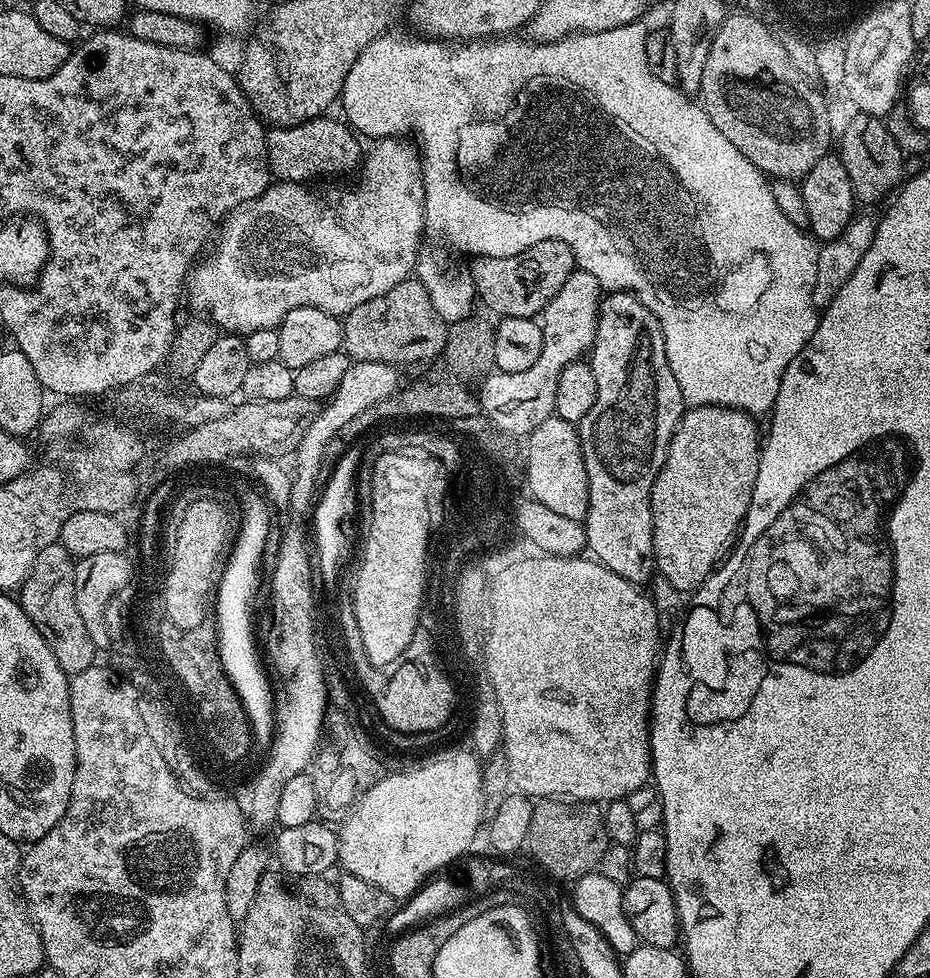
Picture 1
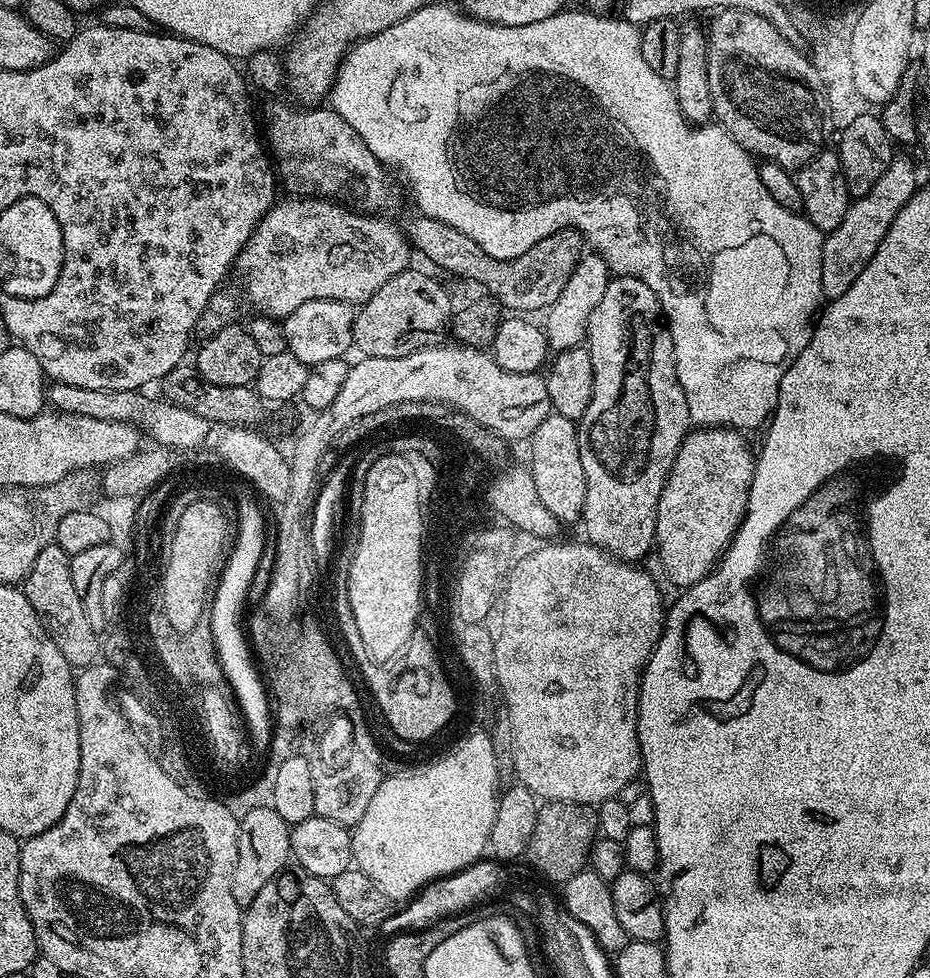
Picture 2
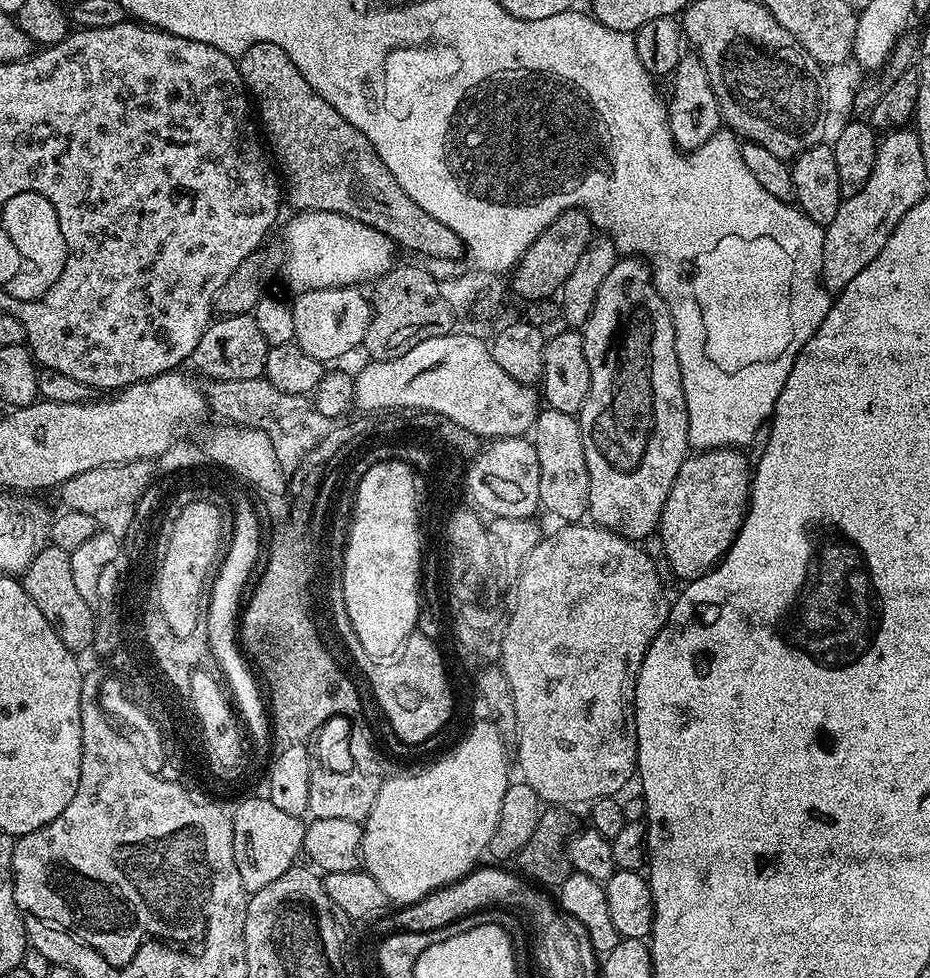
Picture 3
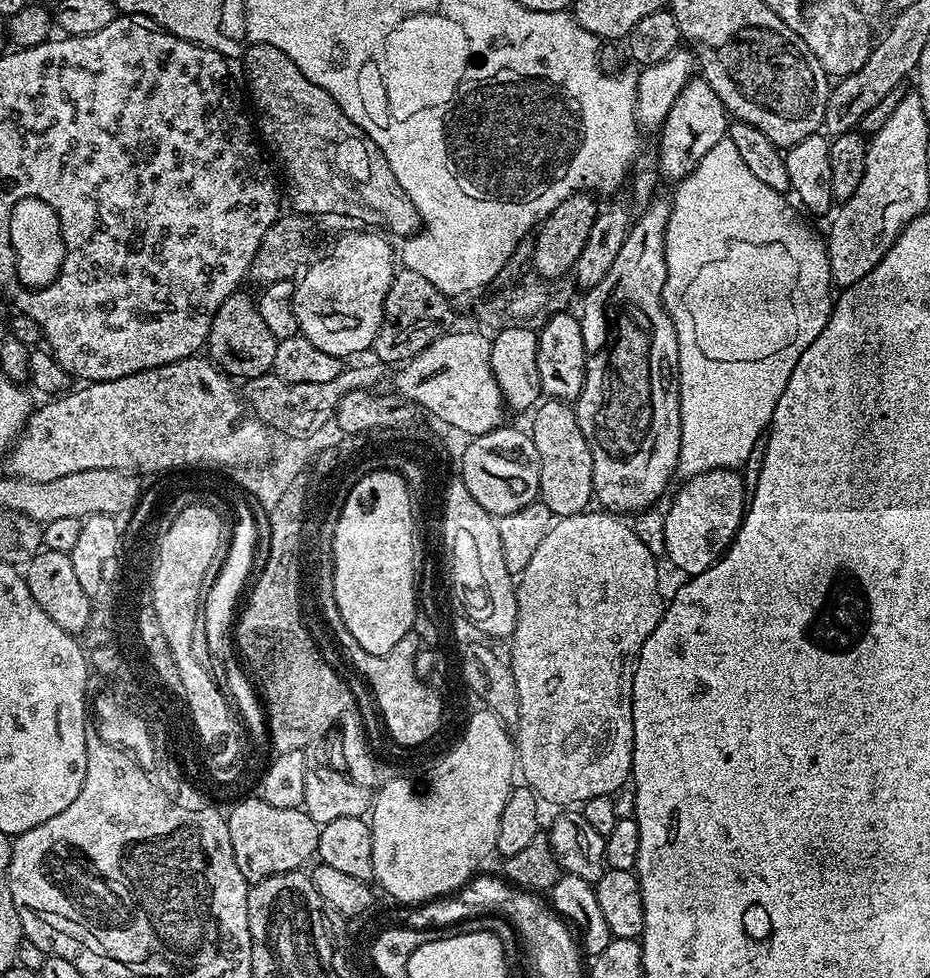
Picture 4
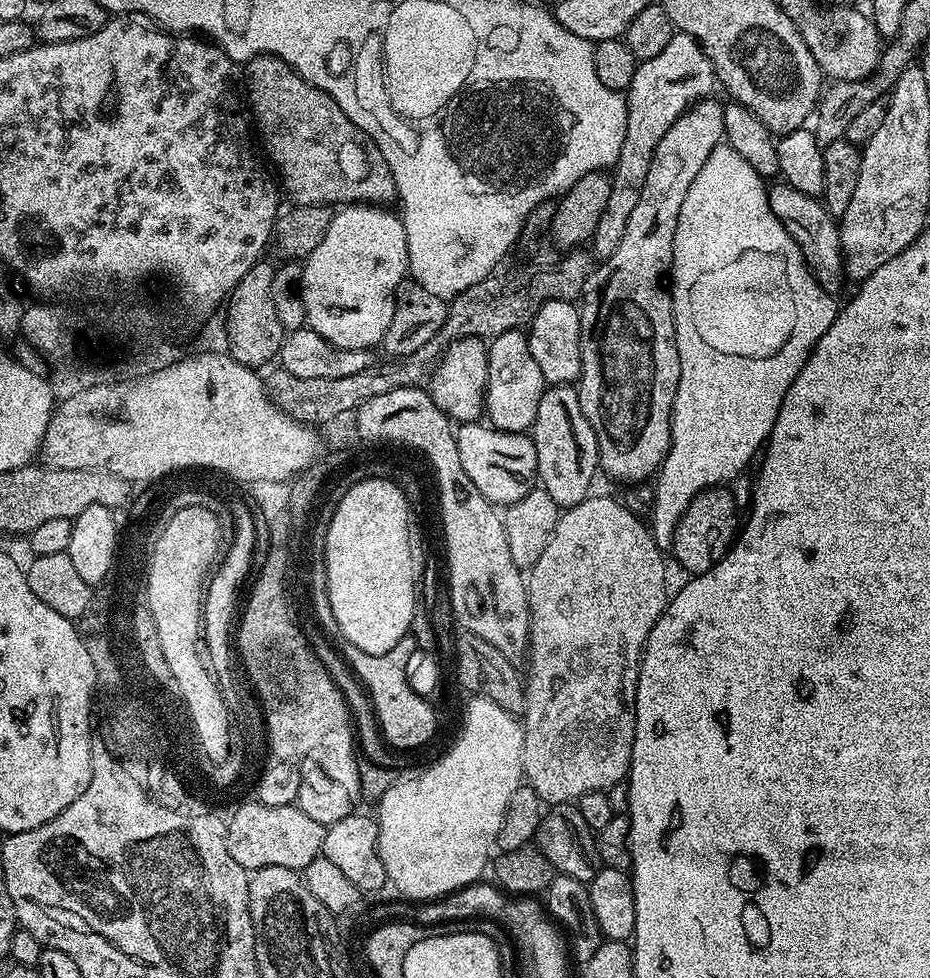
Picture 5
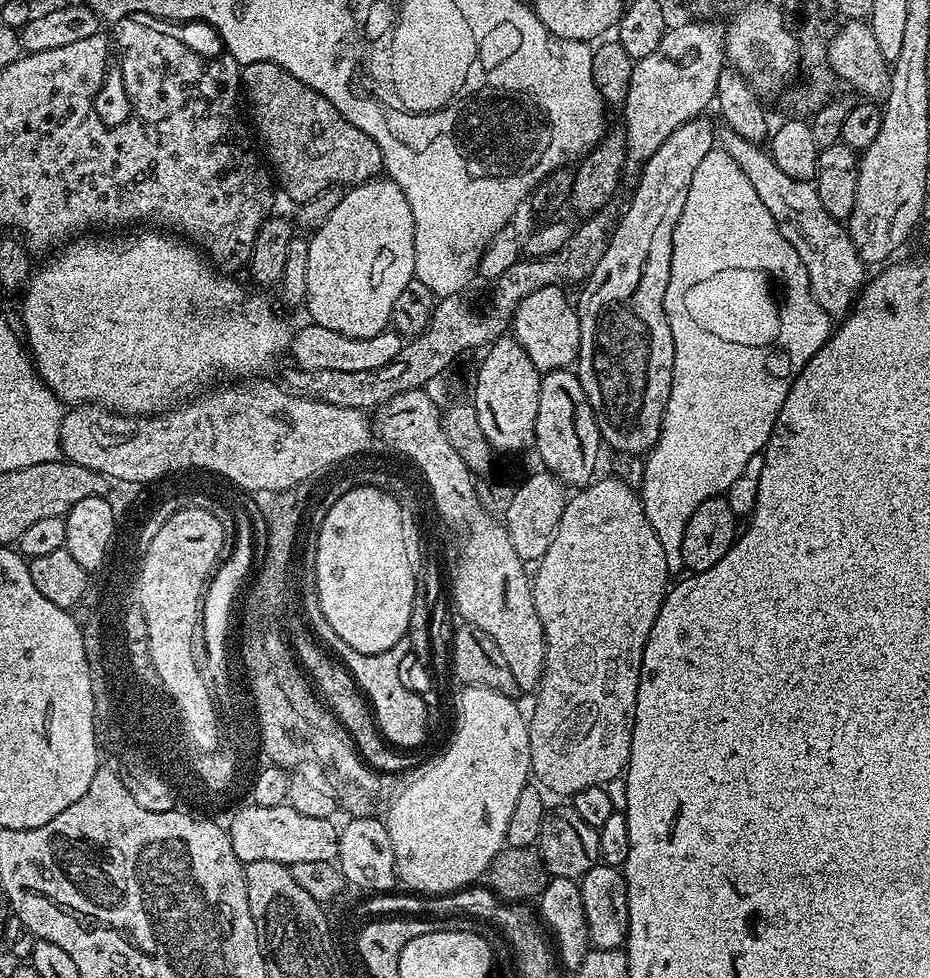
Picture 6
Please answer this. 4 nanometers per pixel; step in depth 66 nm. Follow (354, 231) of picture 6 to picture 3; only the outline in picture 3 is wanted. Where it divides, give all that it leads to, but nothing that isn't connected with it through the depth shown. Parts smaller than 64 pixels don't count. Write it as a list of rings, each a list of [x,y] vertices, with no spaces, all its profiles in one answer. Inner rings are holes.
[[[359,287],[323,288],[301,292],[291,301],[294,320],[294,343],[306,354],[325,362],[336,360],[364,343],[371,322],[373,301],[360,293]]]

